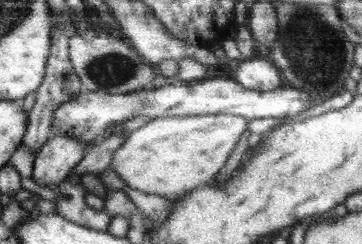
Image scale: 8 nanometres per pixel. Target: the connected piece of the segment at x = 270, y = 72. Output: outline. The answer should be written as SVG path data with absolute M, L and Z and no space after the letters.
M254 57L241 61L235 73L235 79L244 88L271 91L284 85L284 79L270 60Z

